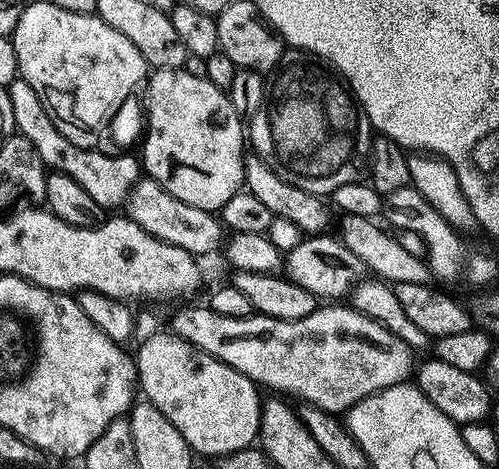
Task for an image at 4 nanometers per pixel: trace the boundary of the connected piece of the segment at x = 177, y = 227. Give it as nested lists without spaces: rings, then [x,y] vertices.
[[[143,177],[138,180],[128,207],[128,218],[141,226],[143,230],[165,243],[189,251],[194,257],[209,255],[221,247],[223,224],[214,212],[195,209],[195,205],[187,205],[187,201],[179,201],[179,197],[171,197],[167,189],[163,189],[151,178]]]

